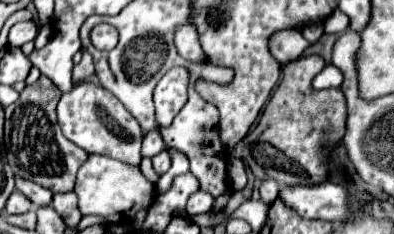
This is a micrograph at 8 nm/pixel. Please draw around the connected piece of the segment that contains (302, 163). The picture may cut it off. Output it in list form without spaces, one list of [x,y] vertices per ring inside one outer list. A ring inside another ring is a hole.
[[[301,56],[283,68],[283,80],[265,106],[257,126],[235,146],[233,158],[243,160],[259,178],[273,178],[283,186],[313,186],[327,180],[327,146],[345,134],[347,104],[341,88],[313,90],[311,80],[323,70],[321,56]]]

